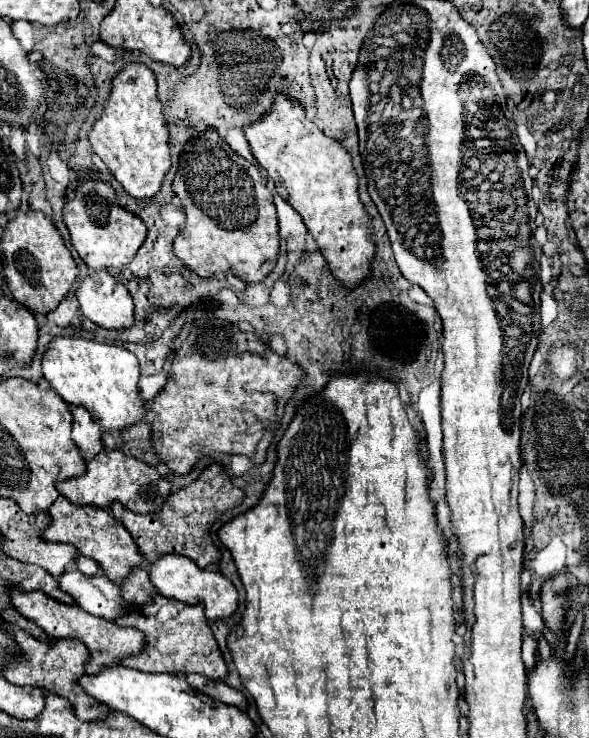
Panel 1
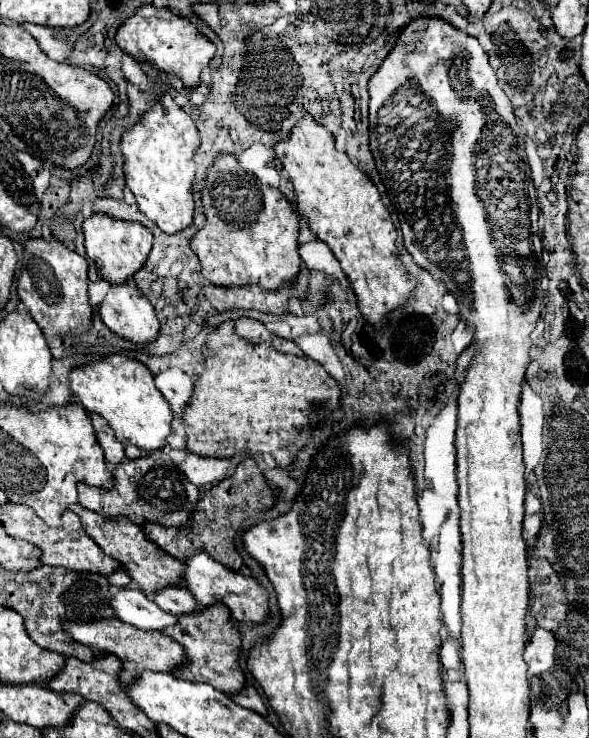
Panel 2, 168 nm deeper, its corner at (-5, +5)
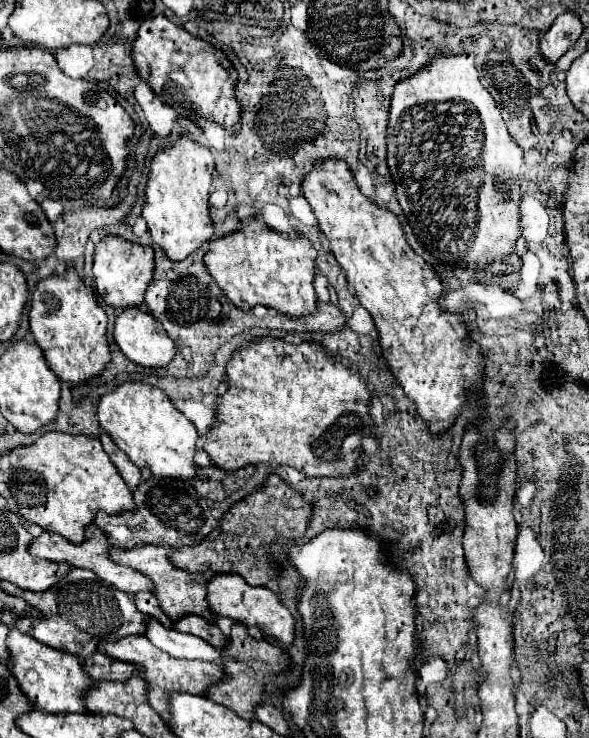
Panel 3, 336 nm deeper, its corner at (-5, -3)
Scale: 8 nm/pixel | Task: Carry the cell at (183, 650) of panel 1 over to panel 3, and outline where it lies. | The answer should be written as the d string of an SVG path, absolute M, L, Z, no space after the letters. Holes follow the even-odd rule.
M233 623L231 625L231 635L229 641L225 645L225 649L221 649L221 661L223 661L223 677L213 683L205 697L221 703L225 707L229 707L231 711L235 711L237 715L241 715L243 719L253 719L253 709L255 705L261 703L261 695L263 695L263 679L275 673L281 673L287 665L287 655L271 645L269 641L255 641L249 633L247 627L241 623Z

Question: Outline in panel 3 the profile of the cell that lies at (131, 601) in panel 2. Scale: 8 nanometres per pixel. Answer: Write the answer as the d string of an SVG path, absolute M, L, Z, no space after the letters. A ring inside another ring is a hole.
M147 617L145 621L145 637L159 649L167 651L173 657L183 657L183 659L201 659L201 661L217 661L221 653L207 641L201 641L195 635L187 633L177 633L175 629L165 627L161 621L155 617Z

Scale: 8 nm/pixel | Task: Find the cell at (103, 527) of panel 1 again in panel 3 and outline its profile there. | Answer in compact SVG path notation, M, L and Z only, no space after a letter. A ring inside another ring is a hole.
M137 545L131 549L121 549L121 547L111 547L109 549L109 559L121 565L127 565L145 577L153 579L153 595L159 601L159 607L167 613L169 619L179 617L181 613L197 613L201 617L211 619L211 611L205 609L205 575L203 573L189 573L179 567L175 567L169 561L169 549L163 545Z

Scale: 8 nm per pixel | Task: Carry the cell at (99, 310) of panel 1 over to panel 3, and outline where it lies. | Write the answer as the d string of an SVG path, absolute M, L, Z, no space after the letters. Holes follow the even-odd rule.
M143 307L121 311L113 327L113 337L117 347L123 351L123 355L143 367L163 367L173 359L173 353L175 353L175 345L165 333L165 329L161 327L161 323Z

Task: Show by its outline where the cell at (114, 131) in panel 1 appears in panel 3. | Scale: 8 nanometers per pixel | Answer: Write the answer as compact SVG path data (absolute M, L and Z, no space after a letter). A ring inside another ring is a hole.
M179 133L173 145L159 149L151 159L149 179L145 185L143 219L147 221L153 243L157 243L173 261L197 251L201 243L213 237L209 219L209 185L213 177L211 151L189 133Z

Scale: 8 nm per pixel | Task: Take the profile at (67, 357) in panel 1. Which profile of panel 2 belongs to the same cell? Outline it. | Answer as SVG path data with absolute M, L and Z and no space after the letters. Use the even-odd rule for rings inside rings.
M109 355L97 363L75 369L71 375L71 389L77 401L89 411L107 419L115 437L123 445L137 445L141 451L153 453L167 445L167 437L173 433L173 411L161 391L155 387L153 373L137 359L125 355Z

